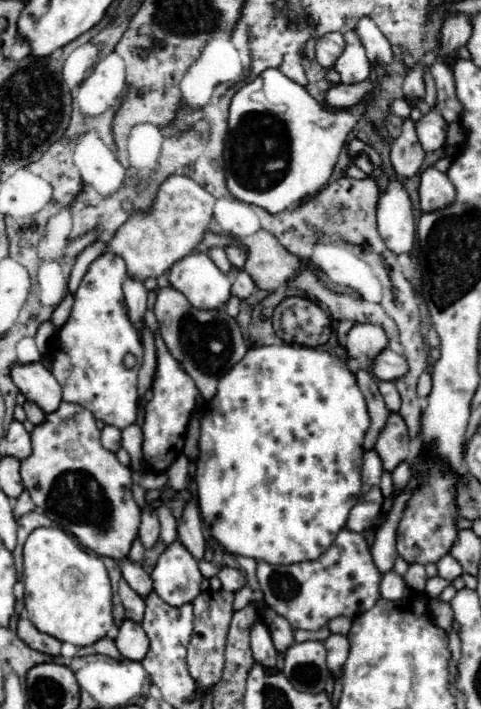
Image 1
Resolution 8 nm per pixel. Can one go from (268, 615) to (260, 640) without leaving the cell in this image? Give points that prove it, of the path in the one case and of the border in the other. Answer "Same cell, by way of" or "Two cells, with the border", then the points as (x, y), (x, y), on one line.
Two cells, with the border (261, 618), (269, 629), (273, 646), (278, 653)

